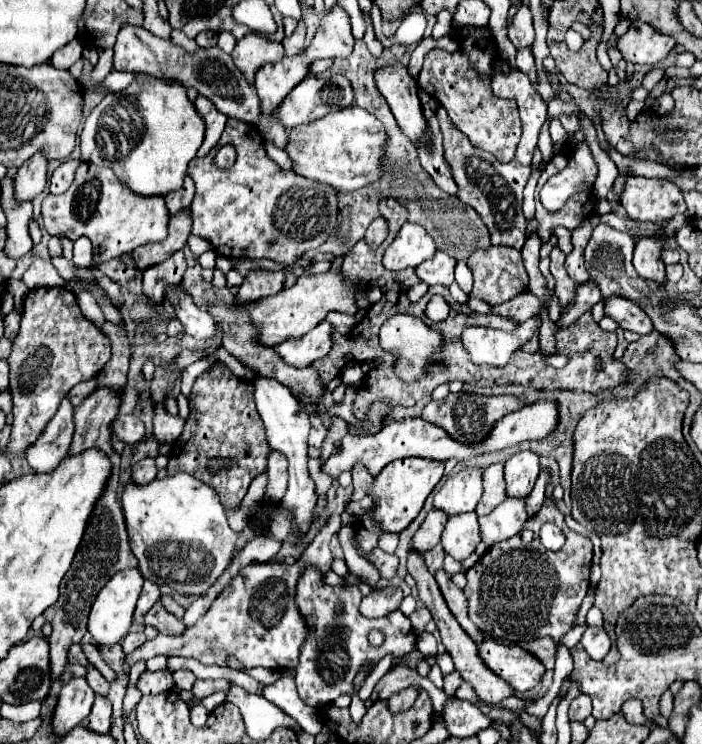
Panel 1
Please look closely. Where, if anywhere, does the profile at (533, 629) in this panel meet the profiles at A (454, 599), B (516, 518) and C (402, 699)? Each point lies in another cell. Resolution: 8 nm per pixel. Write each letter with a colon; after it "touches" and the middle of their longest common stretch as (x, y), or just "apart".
A: touches (468, 613)
B: touches (504, 540)
C: apart

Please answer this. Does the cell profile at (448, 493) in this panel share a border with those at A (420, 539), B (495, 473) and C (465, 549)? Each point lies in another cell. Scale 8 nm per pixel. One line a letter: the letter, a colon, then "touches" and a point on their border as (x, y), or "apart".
A: touches (443, 510)
B: touches (482, 492)
C: touches (462, 512)

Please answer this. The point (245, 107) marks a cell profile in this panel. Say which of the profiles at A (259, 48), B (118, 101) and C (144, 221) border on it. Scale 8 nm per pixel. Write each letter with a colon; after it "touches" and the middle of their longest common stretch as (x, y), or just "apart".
A: touches (240, 71)
B: touches (161, 77)
C: apart

